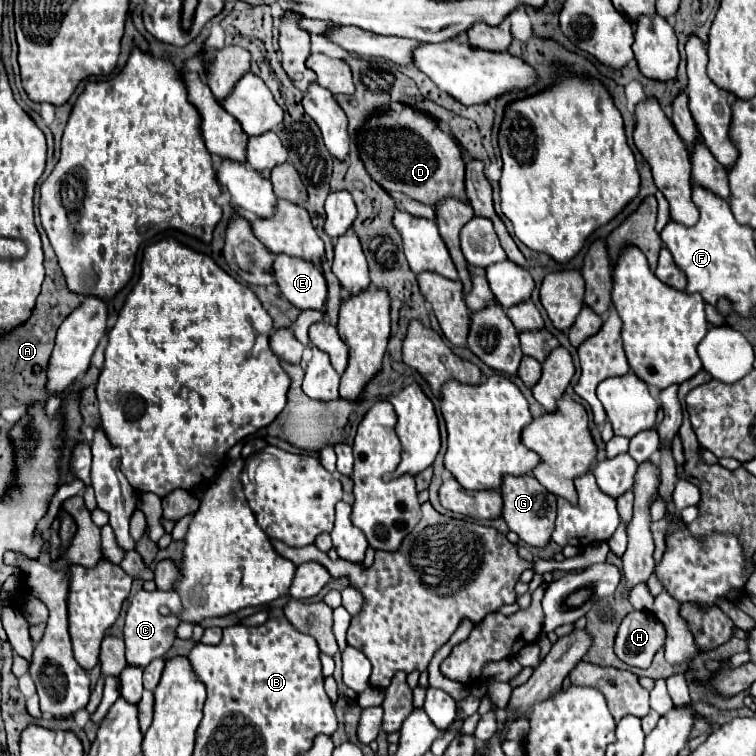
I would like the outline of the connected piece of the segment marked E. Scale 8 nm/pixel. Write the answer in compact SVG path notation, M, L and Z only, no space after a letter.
M287 254L275 256L273 276L281 294L299 310L321 310L327 300L327 282L319 266Z

